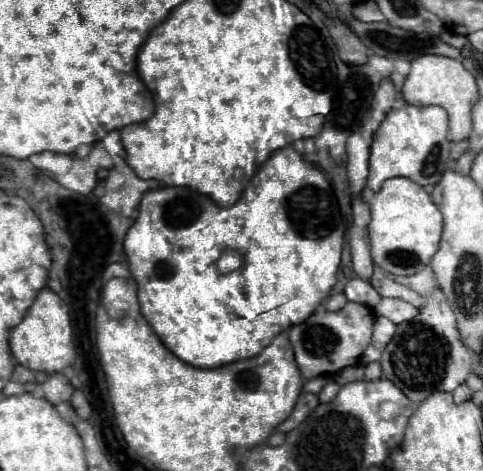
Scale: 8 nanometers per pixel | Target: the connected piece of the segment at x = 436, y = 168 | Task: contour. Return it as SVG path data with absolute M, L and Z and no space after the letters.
M406 104L404 108L390 110L386 120L378 128L378 136L372 142L370 148L370 174L368 174L368 188L378 192L382 182L394 176L406 176L412 182L418 182L420 186L426 184L438 184L442 174L448 168L448 158L450 158L450 142L446 138L448 132L448 114L442 106L410 106Z

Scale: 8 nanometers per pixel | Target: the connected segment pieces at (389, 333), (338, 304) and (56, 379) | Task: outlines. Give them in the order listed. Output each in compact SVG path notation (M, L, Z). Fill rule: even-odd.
M378 316L376 322L374 322L372 342L370 342L370 346L366 348L366 352L362 354L362 364L368 364L368 362L374 362L374 360L380 360L384 348L386 348L388 342L392 340L394 332L396 332L396 324L394 324L390 318Z
M332 294L330 298L326 298L324 308L326 308L326 310L330 310L330 312L336 312L336 310L340 310L346 302L348 302L348 300L346 300L346 296L344 296L344 294Z
M62 372L52 374L52 376L42 384L42 390L44 390L44 398L46 398L50 404L70 402L72 392L74 392L68 376L62 374Z

